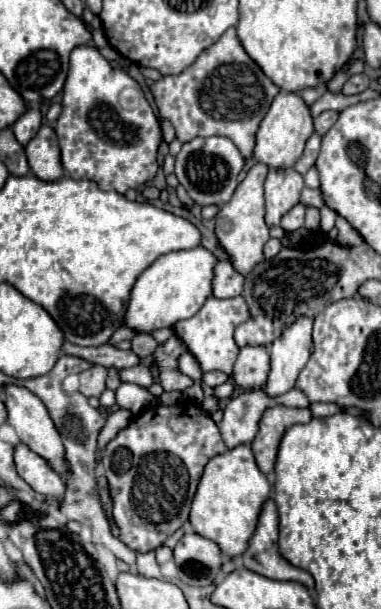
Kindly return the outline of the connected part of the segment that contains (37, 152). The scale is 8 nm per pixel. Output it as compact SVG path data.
M43 125L39 133L27 143L25 147L29 167L31 171L43 179L43 181L57 181L61 175L65 175L61 165L61 153L55 129L49 125Z

